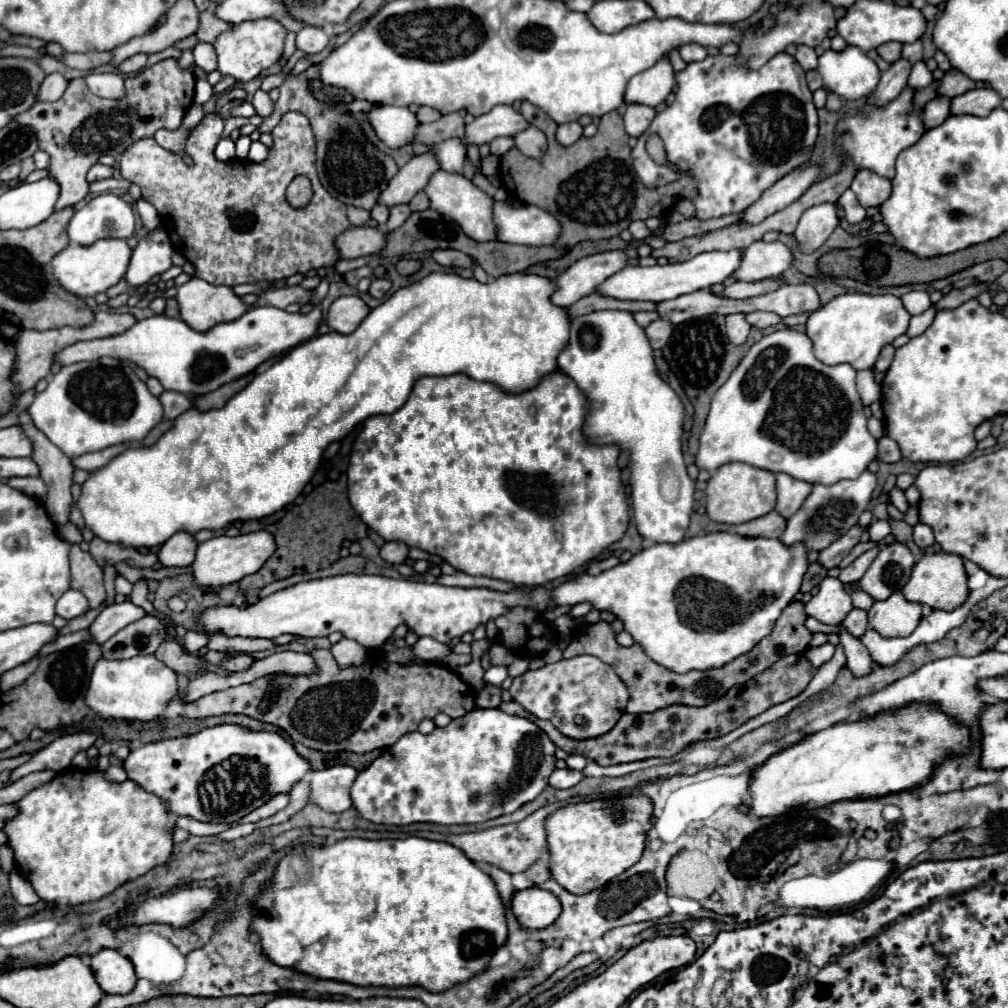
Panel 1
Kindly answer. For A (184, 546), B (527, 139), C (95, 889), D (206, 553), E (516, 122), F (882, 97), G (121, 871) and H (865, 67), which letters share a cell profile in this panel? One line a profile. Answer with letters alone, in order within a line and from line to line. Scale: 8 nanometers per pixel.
A
B
C G
D
E
F
H

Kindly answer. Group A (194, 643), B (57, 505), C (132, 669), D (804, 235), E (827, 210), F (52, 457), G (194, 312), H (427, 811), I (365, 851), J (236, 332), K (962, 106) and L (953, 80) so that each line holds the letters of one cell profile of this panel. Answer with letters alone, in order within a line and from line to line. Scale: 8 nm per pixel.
A
B F
C
D E
G
H
I
J
K
L

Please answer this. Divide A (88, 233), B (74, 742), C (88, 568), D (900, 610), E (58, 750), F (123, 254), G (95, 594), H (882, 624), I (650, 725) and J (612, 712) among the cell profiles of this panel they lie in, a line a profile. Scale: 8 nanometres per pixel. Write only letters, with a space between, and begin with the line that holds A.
A
B E
C G
D H
F
I
J

